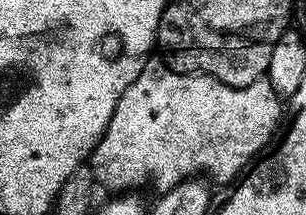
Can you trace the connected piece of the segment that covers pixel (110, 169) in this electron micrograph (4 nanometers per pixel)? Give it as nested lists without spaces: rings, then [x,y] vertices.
[[[151,56],[141,68],[141,76],[137,76],[137,80],[125,88],[121,100],[117,100],[117,108],[113,108],[113,116],[91,152],[89,165],[96,183],[102,189],[104,186],[115,190],[111,192],[134,191],[146,178],[159,192],[196,176],[230,183],[268,149],[267,141],[274,136],[275,129],[277,134],[284,121],[283,110],[285,118],[284,103],[277,92],[273,92],[273,84],[266,76],[253,80],[253,84],[245,88],[233,88],[208,74],[182,74],[180,70],[172,70],[162,57]]]

